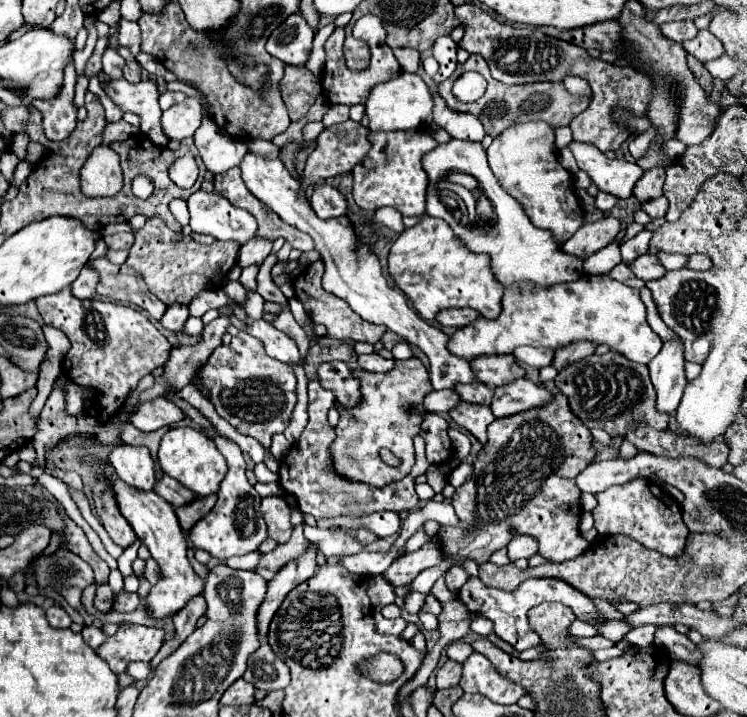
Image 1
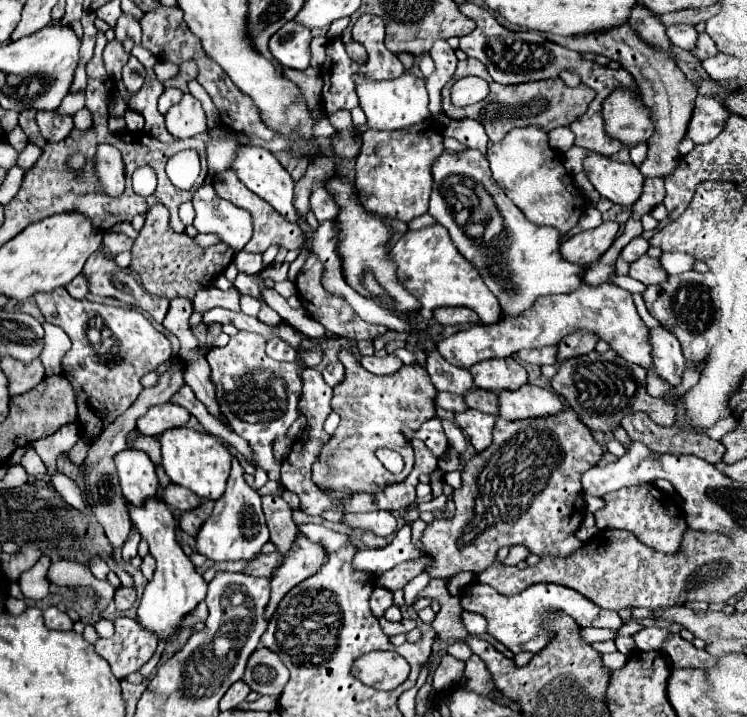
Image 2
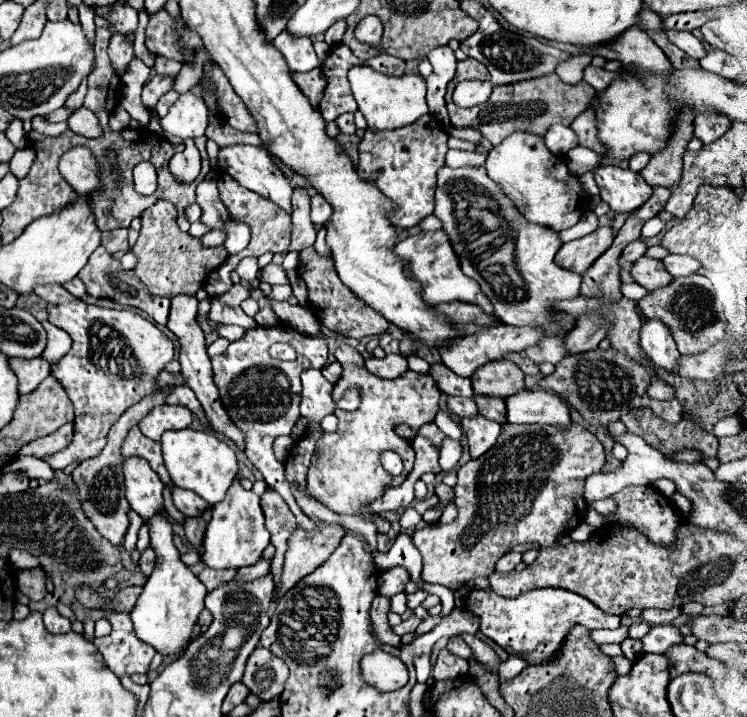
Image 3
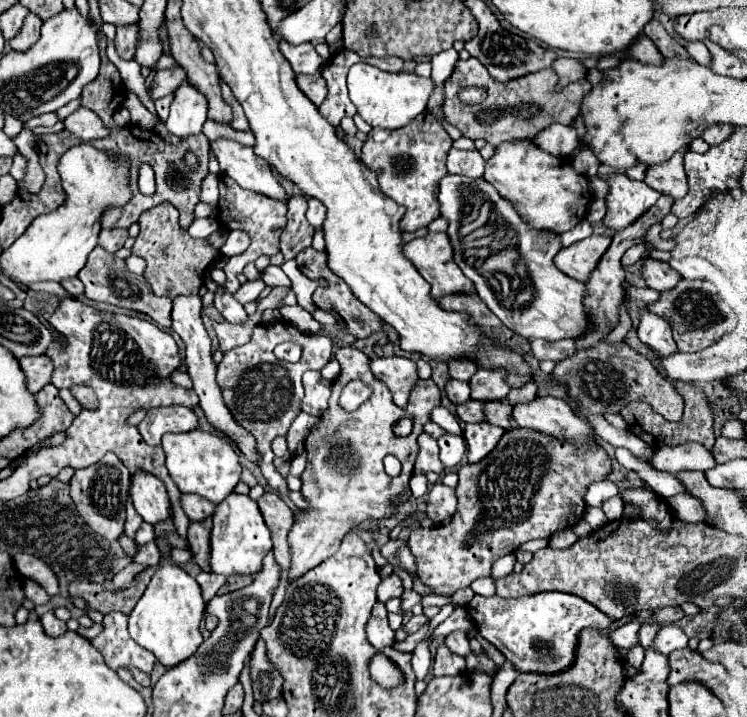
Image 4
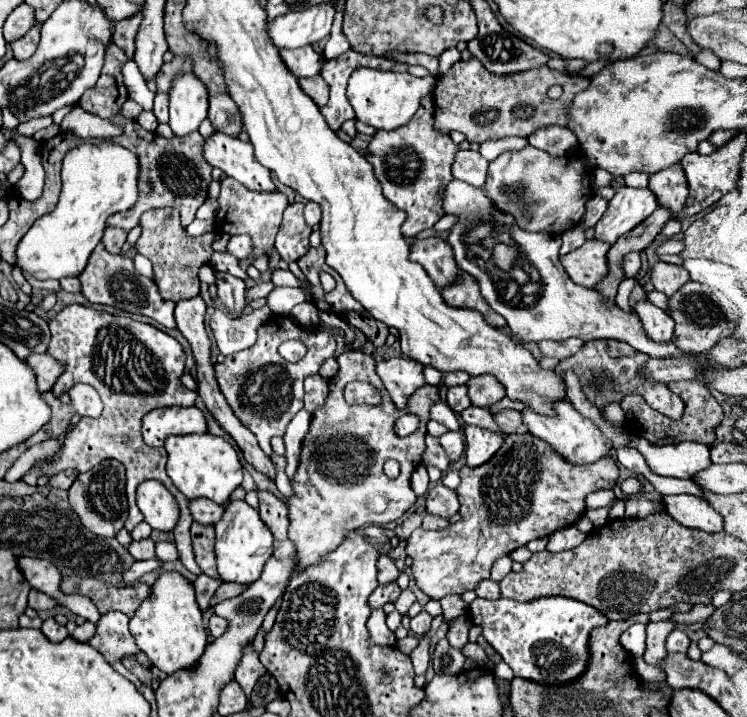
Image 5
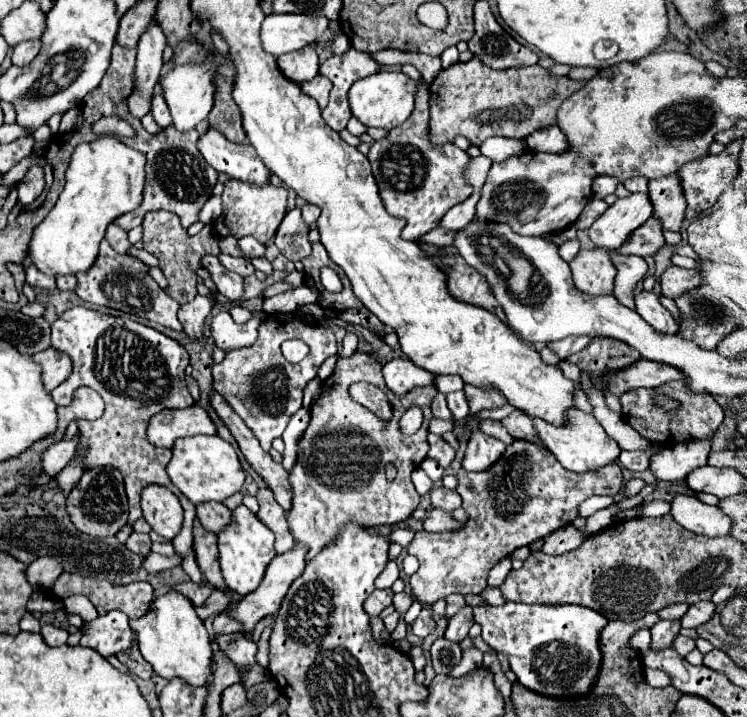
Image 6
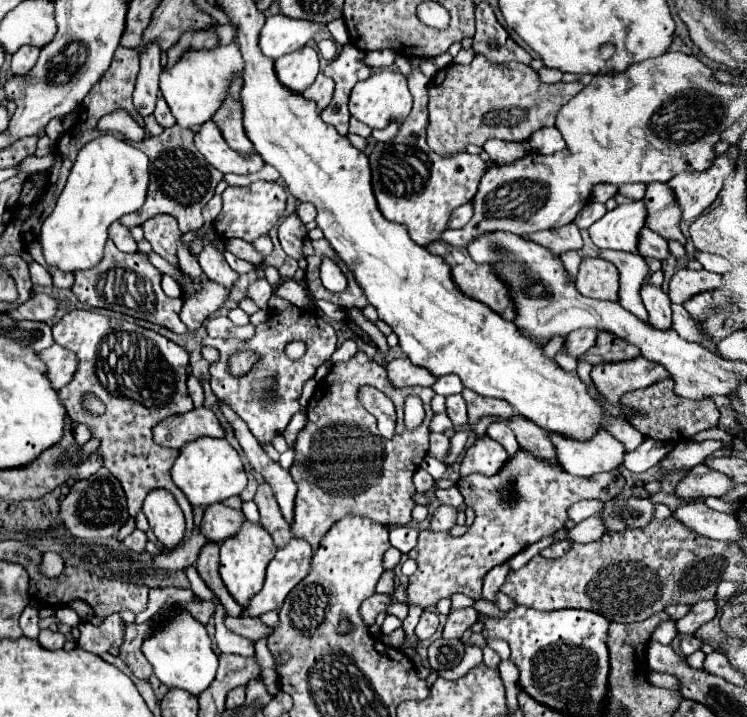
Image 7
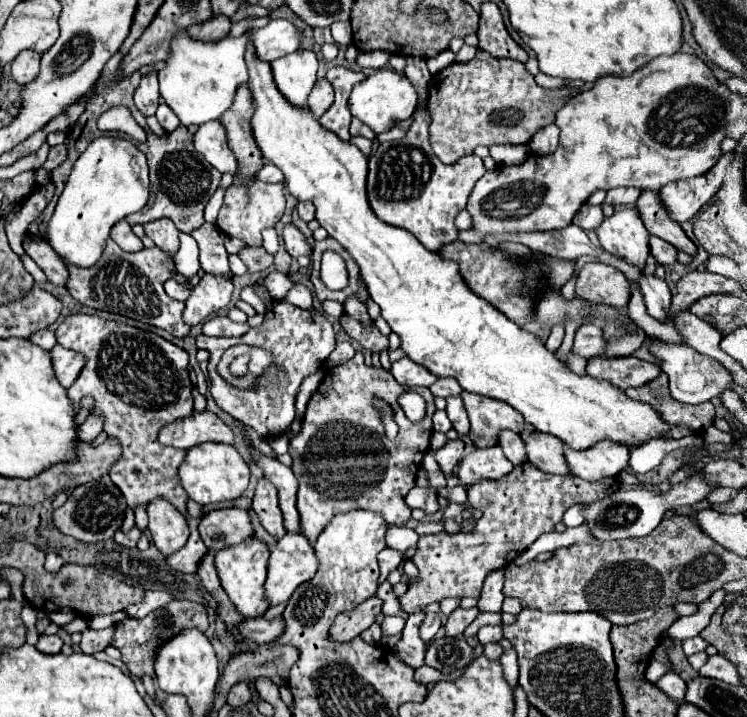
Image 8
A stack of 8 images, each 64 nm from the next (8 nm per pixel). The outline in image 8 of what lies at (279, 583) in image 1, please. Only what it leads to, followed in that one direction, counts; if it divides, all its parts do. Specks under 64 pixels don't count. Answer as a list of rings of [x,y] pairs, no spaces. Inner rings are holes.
[[[362,352],[328,370],[320,386],[312,392],[302,418],[302,430],[290,438],[288,446],[292,472],[300,482],[300,534],[312,544],[334,514],[354,508],[370,508],[382,514],[390,526],[404,526],[410,520],[410,508],[406,508],[404,496],[414,486],[422,458],[428,452],[436,406],[430,390],[418,388],[418,394],[426,400],[426,416],[420,422],[410,422],[398,406],[402,392],[408,392],[408,388],[398,384],[382,366],[366,366]],[[374,398],[388,402],[394,412],[400,428],[394,440],[386,438],[382,414],[374,406]]]

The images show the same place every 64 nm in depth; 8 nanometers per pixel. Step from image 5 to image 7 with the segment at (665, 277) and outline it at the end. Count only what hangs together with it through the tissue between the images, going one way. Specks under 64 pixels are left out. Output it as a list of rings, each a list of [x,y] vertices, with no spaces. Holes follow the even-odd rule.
[[[678,270],[670,280],[670,300],[676,304],[684,304],[690,300],[690,296],[696,296],[700,292],[716,290],[724,284],[720,274],[708,272],[708,270]]]

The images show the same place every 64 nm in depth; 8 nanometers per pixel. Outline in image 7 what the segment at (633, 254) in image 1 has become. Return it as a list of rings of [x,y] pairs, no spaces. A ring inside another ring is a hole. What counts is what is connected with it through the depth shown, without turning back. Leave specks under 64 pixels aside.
[[[600,250],[600,258],[612,262],[618,272],[620,272],[620,304],[634,316],[642,318],[642,322],[648,322],[646,308],[642,308],[642,298],[640,298],[640,286],[646,280],[648,266],[642,256],[632,256],[628,252],[618,252],[618,250]]]

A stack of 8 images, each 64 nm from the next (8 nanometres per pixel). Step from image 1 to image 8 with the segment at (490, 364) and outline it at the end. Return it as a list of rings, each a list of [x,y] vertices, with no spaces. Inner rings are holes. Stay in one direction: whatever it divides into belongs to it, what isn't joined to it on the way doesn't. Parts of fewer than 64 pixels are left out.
[[[462,392],[460,396],[472,422],[468,438],[476,448],[490,448],[498,444],[502,430],[512,430],[516,434],[522,434],[526,430],[522,416],[518,416],[518,412],[514,412],[514,408],[510,408],[506,402],[474,396],[472,392]]]

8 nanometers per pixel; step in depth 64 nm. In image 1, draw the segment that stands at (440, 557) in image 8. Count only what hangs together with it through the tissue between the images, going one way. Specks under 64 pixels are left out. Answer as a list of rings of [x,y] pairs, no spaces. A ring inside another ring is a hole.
[[[558,394],[554,402],[544,408],[534,408],[508,418],[496,418],[488,426],[488,442],[474,460],[472,476],[468,476],[466,484],[462,484],[452,496],[452,504],[460,520],[458,526],[440,526],[436,532],[444,558],[454,560],[458,566],[464,560],[474,560],[480,566],[486,564],[496,550],[508,546],[516,534],[532,536],[538,542],[538,554],[552,562],[566,562],[580,556],[590,544],[578,530],[582,506],[580,488],[574,484],[574,478],[594,458],[596,448],[592,448],[592,434],[574,416],[566,396],[562,394]]]

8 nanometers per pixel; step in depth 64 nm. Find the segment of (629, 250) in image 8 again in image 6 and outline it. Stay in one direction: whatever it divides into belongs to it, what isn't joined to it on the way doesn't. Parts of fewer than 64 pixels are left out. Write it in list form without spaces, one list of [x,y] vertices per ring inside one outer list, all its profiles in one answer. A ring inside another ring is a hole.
[[[632,194],[618,198],[590,228],[590,240],[600,248],[620,248],[630,234],[640,228],[652,216],[652,204],[648,194]]]

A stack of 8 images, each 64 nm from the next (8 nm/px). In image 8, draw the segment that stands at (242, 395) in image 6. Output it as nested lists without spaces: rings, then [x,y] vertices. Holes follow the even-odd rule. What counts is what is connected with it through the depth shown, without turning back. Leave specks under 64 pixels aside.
[[[254,284],[254,292],[260,294],[260,298],[266,304],[264,322],[258,328],[250,328],[246,336],[238,336],[238,338],[210,338],[200,334],[196,338],[196,348],[210,352],[210,360],[208,360],[210,394],[214,402],[218,404],[218,408],[222,408],[234,420],[252,426],[262,438],[270,438],[270,436],[286,432],[288,426],[292,424],[296,416],[294,398],[296,398],[298,386],[308,374],[316,372],[318,368],[326,364],[330,352],[336,348],[336,334],[328,318],[316,308],[302,310],[286,300],[274,300],[264,290],[264,286],[258,286],[258,284]],[[234,344],[250,344],[250,346],[270,350],[274,354],[274,368],[270,368],[270,372],[260,380],[260,384],[268,384],[268,386],[258,386],[256,390],[238,390],[228,386],[220,378],[220,374],[216,372],[216,364],[220,362],[220,356]]]

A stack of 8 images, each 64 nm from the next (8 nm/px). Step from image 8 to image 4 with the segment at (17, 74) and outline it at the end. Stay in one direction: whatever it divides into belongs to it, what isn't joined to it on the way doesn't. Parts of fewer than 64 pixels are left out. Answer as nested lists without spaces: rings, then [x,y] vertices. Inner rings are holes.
[[[32,12],[32,14],[26,18],[26,24],[24,24],[24,28],[20,30],[20,34],[10,40],[12,50],[16,50],[16,52],[26,52],[32,44],[36,44],[38,38],[40,38],[40,26],[42,26],[42,20]]]

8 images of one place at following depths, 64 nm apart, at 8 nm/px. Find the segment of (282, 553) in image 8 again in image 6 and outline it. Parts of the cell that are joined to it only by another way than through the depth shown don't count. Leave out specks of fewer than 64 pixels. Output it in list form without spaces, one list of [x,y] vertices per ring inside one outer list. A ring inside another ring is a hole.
[[[294,544],[294,548],[290,548],[290,552],[284,552],[284,554],[274,556],[272,562],[270,562],[268,568],[266,568],[266,574],[264,574],[262,584],[260,584],[254,592],[250,592],[248,596],[244,596],[244,598],[236,604],[234,610],[228,608],[230,616],[234,616],[234,618],[246,628],[246,632],[252,632],[254,626],[256,626],[264,616],[268,616],[268,614],[276,614],[276,612],[278,612],[280,602],[282,602],[282,598],[286,596],[290,584],[292,584],[292,582],[304,572],[304,568],[306,568],[306,552],[308,552],[306,546],[302,546],[302,544]]]

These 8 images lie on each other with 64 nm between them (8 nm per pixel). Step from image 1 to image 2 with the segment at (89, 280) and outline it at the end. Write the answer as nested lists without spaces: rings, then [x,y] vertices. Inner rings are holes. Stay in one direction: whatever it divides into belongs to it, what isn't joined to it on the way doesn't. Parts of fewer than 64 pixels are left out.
[[[80,274],[80,276],[76,276],[70,284],[66,284],[66,290],[68,290],[70,296],[74,296],[74,298],[86,298],[86,294],[88,294],[88,280]]]

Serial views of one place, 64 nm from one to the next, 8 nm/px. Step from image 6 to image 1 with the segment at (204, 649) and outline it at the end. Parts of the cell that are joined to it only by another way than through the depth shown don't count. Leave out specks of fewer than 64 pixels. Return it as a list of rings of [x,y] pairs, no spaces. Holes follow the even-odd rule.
[[[98,462],[96,464],[96,476],[106,478],[114,492],[116,492],[116,500],[120,506],[122,516],[130,522],[130,526],[134,528],[136,536],[148,546],[152,558],[158,562],[160,566],[160,580],[150,588],[148,596],[146,596],[146,614],[152,620],[164,620],[174,616],[176,612],[180,612],[194,596],[200,596],[204,592],[204,580],[194,572],[188,556],[186,556],[186,538],[184,532],[178,524],[178,518],[174,514],[174,508],[162,500],[156,492],[142,492],[136,488],[128,488],[126,484],[122,484],[122,480],[116,476],[114,468],[106,462]]]

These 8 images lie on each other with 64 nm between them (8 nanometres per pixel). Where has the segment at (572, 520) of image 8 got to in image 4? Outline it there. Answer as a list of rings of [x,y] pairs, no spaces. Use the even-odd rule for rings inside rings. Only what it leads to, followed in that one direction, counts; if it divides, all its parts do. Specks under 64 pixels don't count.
[[[602,480],[602,482],[590,484],[584,500],[586,500],[588,506],[600,506],[600,504],[604,504],[606,500],[610,500],[616,494],[618,494],[618,486],[614,482],[610,482],[610,480]]]

